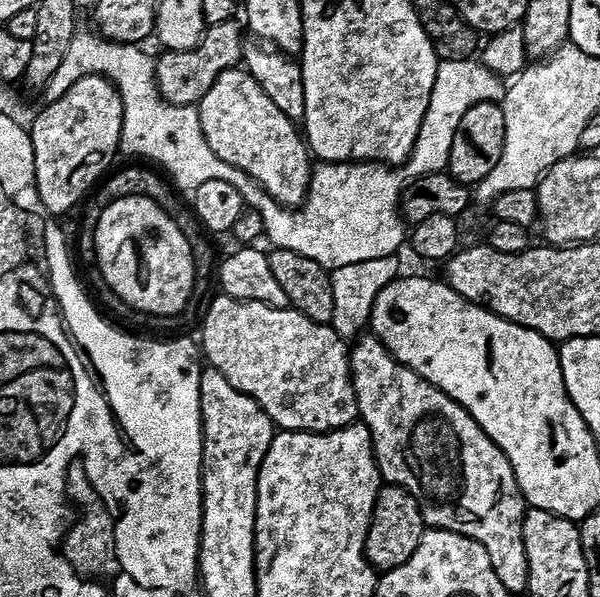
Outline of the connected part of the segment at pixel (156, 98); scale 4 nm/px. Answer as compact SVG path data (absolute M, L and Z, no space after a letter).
M81 30L74 36L65 64L59 66L43 90L44 99L51 101L59 98L84 76L106 76L117 88L123 102L122 153L133 156L129 158L152 162L178 189L192 190L203 186L203 182L211 182L211 178L231 182L231 186L239 190L245 206L259 210L263 218L264 239L269 239L273 248L295 250L295 254L303 254L303 258L319 262L326 270L400 253L401 244L403 248L407 240L407 224L399 207L401 191L420 176L442 171L448 165L455 130L459 130L459 121L471 106L484 100L500 101L503 95L502 77L492 72L480 59L440 61L435 86L427 102L427 114L423 114L417 141L404 164L318 163L309 179L305 201L292 209L275 202L275 198L271 198L271 194L263 185L255 182L251 174L231 166L231 162L223 162L223 158L219 158L211 146L207 146L207 138L203 138L203 126L194 105L172 104L162 98L157 89L154 57L149 57L141 49L144 47L116 44L114 40L89 32Z

